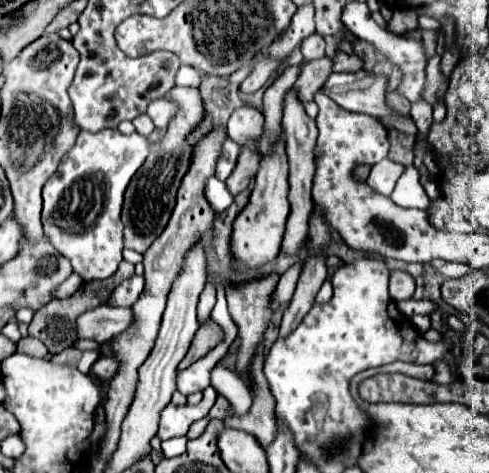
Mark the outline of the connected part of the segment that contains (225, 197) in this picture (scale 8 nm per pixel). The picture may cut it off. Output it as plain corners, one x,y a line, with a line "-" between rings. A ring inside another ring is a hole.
210,176
206,186
204,186
204,198
210,204
210,208
214,210
214,214
222,214
230,204
232,204
232,194
228,194
224,182
220,182
216,176

